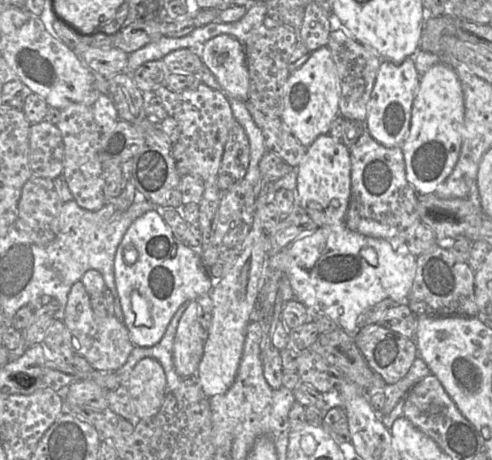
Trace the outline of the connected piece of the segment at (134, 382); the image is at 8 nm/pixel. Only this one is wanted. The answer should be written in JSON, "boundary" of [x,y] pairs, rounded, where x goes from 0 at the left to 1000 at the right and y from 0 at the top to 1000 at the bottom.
{"boundary":[[[291,778],[268,802],[256,843],[264,857],[274,902],[301,911],[327,887],[337,850],[337,815],[327,791],[309,778]]]}

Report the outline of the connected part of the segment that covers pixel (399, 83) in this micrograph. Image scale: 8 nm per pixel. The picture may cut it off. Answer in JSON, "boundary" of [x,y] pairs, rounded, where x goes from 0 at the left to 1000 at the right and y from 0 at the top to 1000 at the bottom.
{"boundary":[[[831,124],[811,139],[776,128],[742,259],[744,283],[774,315],[791,322],[815,320],[823,307],[833,283],[837,228],[854,170],[856,165]]]}

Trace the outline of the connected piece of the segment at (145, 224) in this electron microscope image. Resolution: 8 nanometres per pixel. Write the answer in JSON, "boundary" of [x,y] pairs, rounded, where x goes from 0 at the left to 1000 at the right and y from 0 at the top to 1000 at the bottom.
{"boundary":[[[317,457],[280,472],[254,504],[234,550],[232,600],[252,704],[283,754],[317,750],[366,665],[425,639],[433,624],[404,550],[358,522]]]}

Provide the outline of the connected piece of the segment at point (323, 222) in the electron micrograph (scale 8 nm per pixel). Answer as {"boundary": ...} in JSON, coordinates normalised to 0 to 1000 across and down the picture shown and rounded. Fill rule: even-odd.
{"boundary":[[[667,291],[650,293],[624,322],[616,348],[600,367],[604,372],[600,422],[626,470],[648,493],[701,489],[713,424],[711,324]]]}

